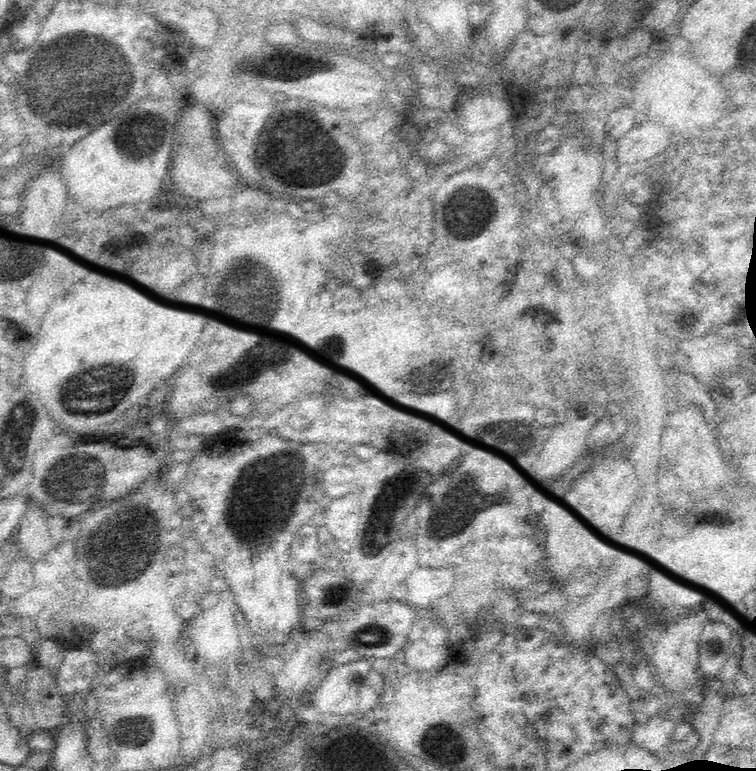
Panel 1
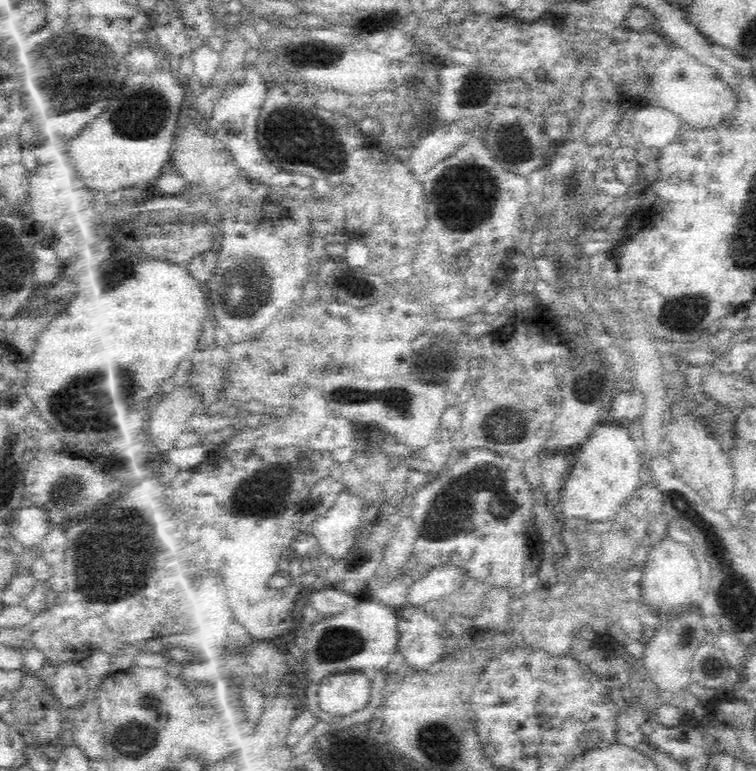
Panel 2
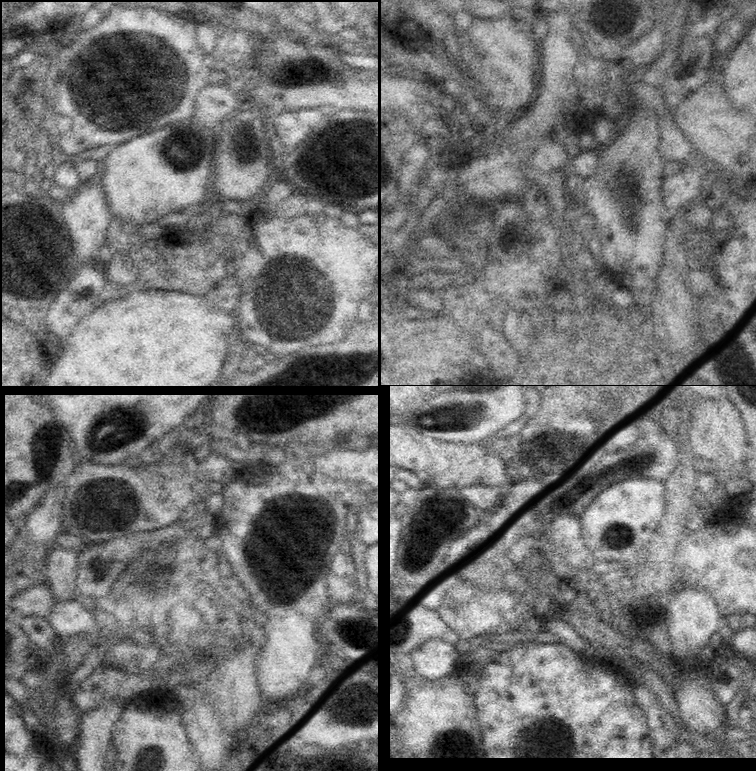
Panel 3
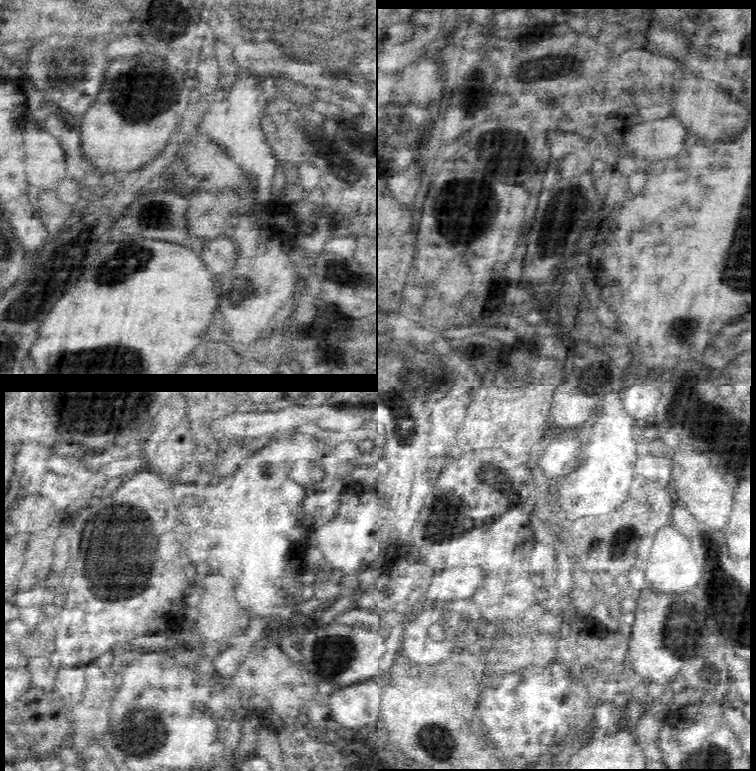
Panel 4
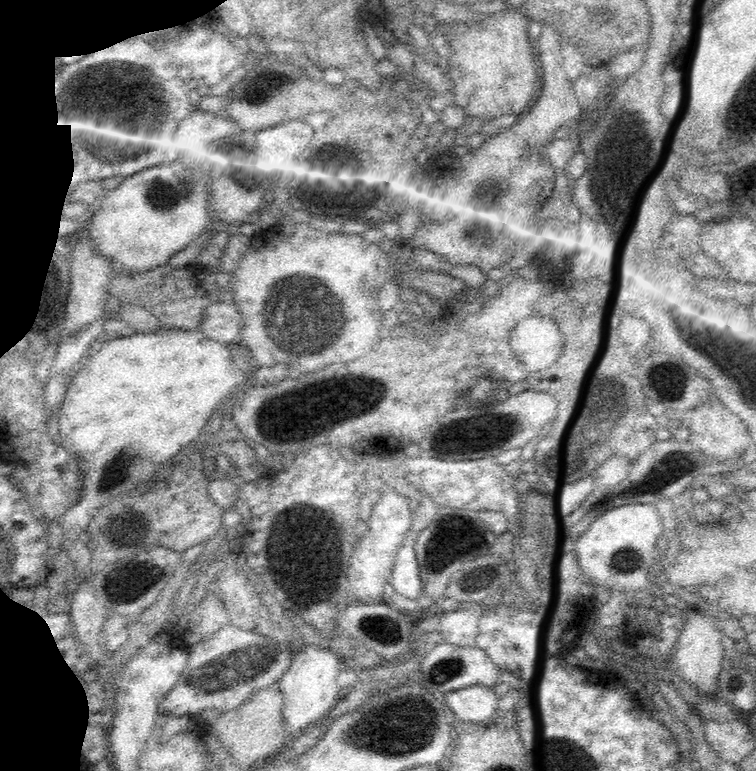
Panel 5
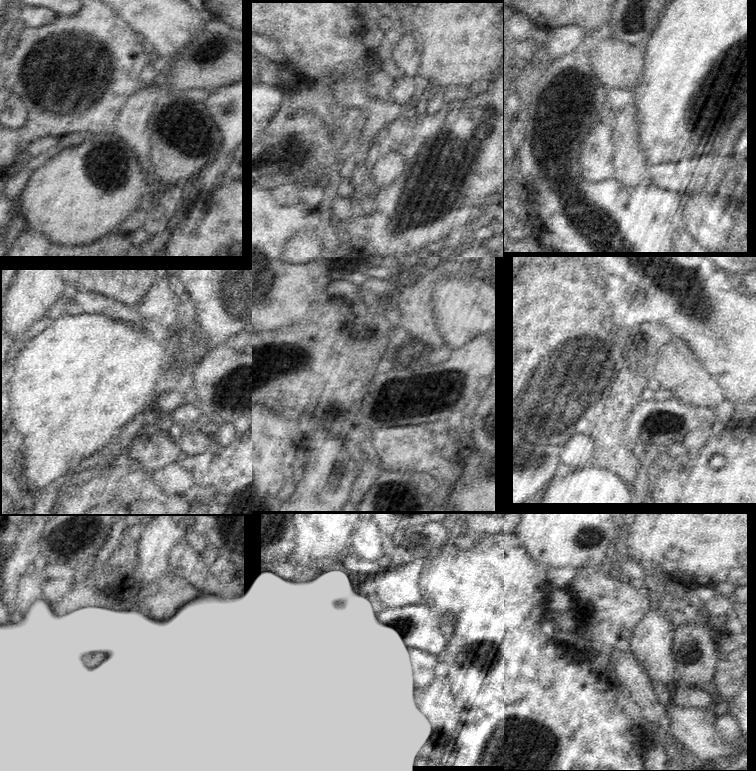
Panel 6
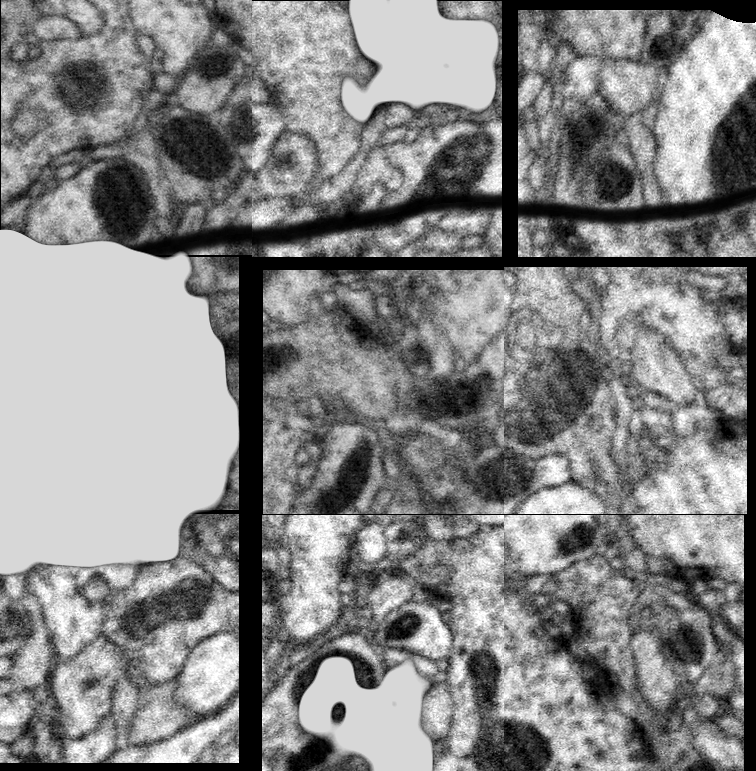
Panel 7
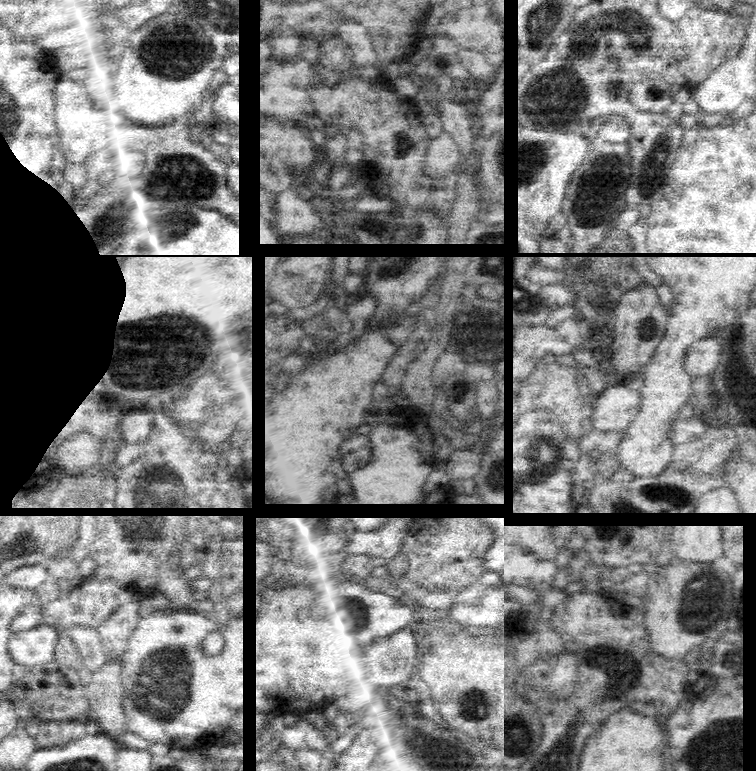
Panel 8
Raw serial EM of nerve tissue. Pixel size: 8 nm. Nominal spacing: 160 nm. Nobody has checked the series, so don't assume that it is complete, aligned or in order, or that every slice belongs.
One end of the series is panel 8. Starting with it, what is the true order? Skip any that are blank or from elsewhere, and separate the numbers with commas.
8, 4, 2, 1, 3, 5, 6, 7

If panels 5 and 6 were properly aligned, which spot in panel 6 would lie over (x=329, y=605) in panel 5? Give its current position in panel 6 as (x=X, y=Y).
(x=281, y=563)

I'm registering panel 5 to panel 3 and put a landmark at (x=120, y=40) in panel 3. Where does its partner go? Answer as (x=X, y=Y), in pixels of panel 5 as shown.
(x=103, y=70)

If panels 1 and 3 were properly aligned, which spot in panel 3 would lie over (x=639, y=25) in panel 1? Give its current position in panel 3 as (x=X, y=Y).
(x=693, y=56)

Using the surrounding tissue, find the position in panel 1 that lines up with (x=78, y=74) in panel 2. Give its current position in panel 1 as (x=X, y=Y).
(x=77, y=85)

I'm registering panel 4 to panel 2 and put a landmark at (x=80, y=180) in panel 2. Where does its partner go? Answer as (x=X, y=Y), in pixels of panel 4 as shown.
(x=81, y=172)

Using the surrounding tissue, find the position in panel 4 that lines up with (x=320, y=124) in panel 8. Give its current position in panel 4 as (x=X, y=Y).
(x=271, y=165)

